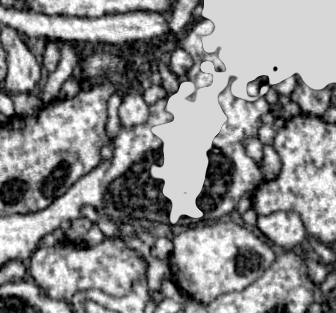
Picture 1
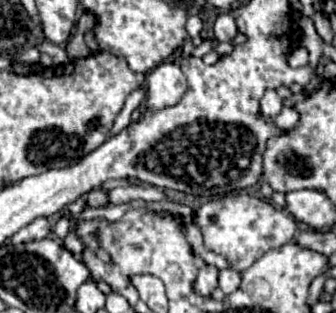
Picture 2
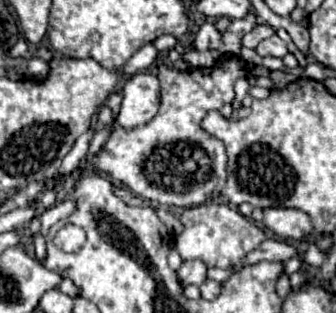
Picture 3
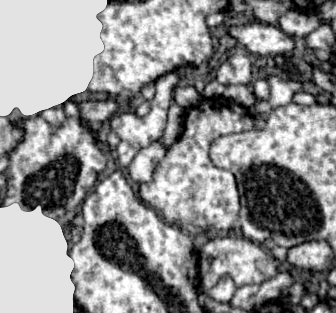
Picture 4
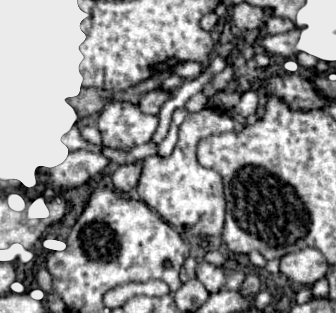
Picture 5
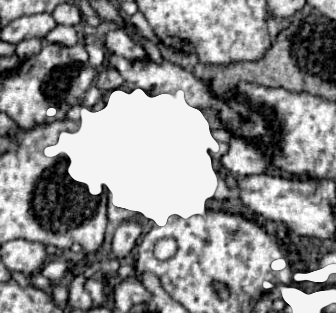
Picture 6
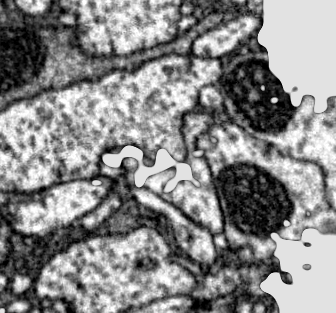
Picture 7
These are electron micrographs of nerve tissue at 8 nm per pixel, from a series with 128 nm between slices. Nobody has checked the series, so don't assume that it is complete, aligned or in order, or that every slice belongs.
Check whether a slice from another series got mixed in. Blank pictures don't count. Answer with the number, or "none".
none

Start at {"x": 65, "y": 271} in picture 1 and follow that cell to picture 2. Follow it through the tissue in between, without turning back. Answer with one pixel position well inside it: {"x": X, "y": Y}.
{"x": 73, "y": 244}

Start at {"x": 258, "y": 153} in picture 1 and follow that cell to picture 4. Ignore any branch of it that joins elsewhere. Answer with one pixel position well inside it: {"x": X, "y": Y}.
{"x": 242, "y": 94}

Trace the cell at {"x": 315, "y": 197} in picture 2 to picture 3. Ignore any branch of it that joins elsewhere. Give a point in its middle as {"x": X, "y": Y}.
{"x": 292, "y": 225}

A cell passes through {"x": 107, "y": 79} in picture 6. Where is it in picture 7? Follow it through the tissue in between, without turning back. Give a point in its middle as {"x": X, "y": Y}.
{"x": 210, "y": 97}

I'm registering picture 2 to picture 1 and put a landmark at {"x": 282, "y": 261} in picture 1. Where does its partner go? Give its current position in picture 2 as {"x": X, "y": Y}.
{"x": 308, "y": 232}

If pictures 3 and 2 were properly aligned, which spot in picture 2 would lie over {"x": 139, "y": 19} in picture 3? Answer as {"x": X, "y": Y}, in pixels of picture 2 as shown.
{"x": 165, "y": 14}

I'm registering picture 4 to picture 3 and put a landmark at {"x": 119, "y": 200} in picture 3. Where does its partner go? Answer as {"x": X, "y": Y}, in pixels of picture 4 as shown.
{"x": 141, "y": 230}

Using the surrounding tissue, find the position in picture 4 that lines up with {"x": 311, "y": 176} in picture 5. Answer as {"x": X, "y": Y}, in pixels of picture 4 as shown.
{"x": 320, "y": 173}

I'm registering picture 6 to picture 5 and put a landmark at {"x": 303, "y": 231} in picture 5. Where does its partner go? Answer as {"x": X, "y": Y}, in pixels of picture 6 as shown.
{"x": 30, "y": 215}

